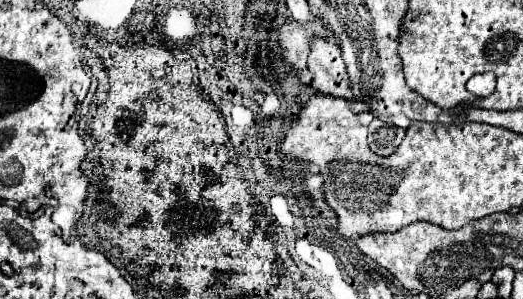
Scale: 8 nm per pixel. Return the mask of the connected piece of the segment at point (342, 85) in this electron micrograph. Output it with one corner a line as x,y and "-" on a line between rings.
314,41
314,49
310,53
310,71
314,73
314,89
318,93
354,101
356,95
350,87
350,77
346,73
346,65
342,61
342,53
330,41

